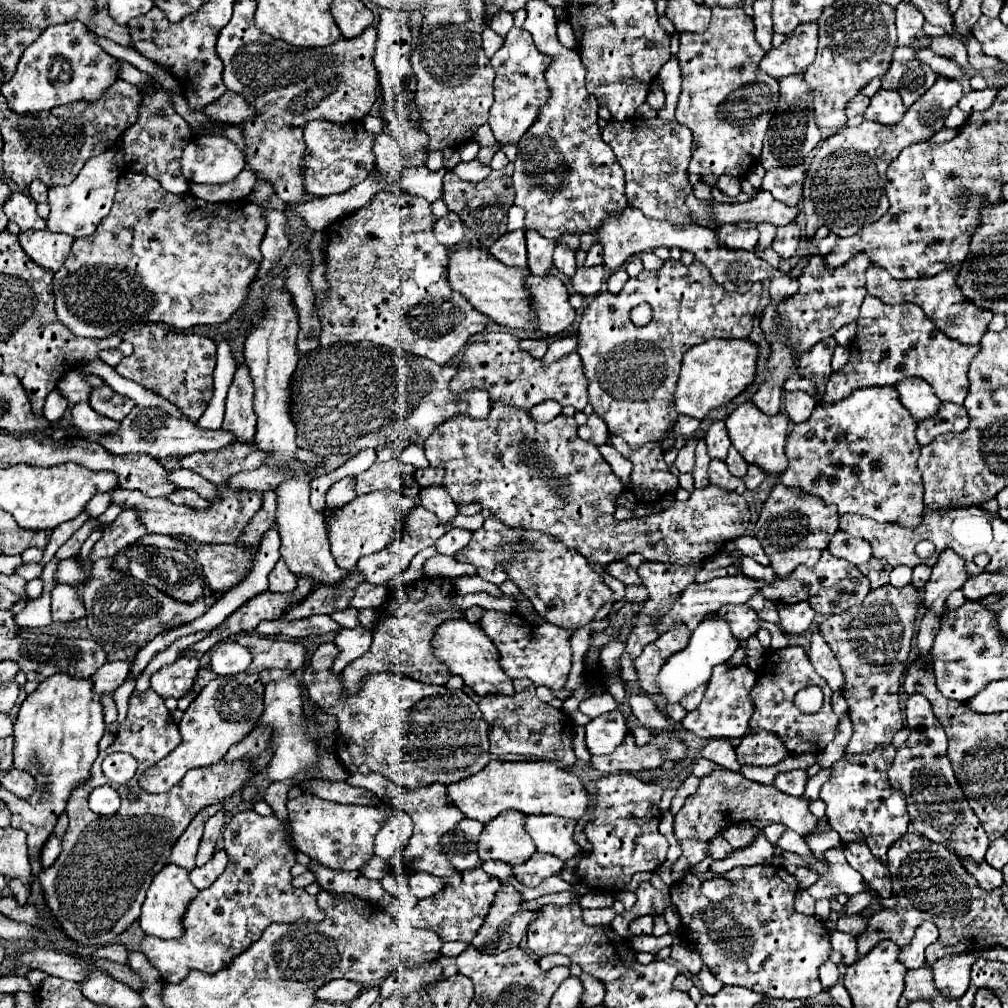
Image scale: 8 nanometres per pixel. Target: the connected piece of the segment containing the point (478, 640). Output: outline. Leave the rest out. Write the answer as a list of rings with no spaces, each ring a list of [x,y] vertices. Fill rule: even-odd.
[[[452,618],[442,622],[432,636],[432,656],[444,662],[452,674],[458,674],[466,686],[470,686],[478,696],[486,694],[512,694],[512,680],[502,672],[498,664],[498,652],[492,640],[488,640],[486,632],[468,622],[466,618]]]

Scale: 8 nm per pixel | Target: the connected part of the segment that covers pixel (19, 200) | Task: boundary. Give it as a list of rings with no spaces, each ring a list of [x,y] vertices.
[[[12,192],[8,196],[8,200],[4,202],[4,214],[10,222],[16,222],[20,230],[46,228],[46,220],[36,214],[36,202],[22,192]]]

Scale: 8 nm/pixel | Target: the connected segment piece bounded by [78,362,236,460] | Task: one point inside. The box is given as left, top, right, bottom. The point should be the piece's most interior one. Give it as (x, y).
(157, 428)

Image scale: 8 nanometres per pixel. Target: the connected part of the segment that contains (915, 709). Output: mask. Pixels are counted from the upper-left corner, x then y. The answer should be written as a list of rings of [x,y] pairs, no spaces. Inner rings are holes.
[[[910,694],[906,700],[906,725],[912,727],[910,736],[906,740],[906,744],[896,752],[894,762],[888,766],[888,780],[892,784],[892,788],[898,788],[906,794],[908,798],[908,814],[910,820],[916,828],[918,834],[944,844],[948,850],[952,850],[956,856],[972,856],[974,860],[984,860],[984,852],[988,850],[988,836],[984,832],[984,828],[980,826],[980,820],[976,818],[976,814],[972,812],[972,808],[968,806],[968,802],[964,800],[964,794],[960,790],[960,784],[952,772],[952,764],[946,758],[946,734],[942,724],[938,722],[938,718],[932,712],[930,702],[922,696],[922,694]]]

